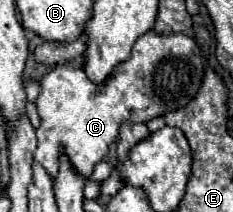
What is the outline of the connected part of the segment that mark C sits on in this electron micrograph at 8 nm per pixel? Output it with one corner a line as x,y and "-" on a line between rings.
153,31
141,35
135,45
133,45
133,53
125,63
119,63
113,73
103,81
103,83
93,83
87,75
85,75
85,63
79,65
71,65
71,63
63,63
57,65
55,69
51,69
43,79
41,79
41,93
37,99
37,109
41,115
41,127
37,129
37,151
33,155
35,161
39,161
51,177
57,175
59,169
59,155
57,151
63,151
65,155
69,155
71,163
75,165
75,169
83,175
89,177
95,163
99,163
109,145
117,139
119,135
119,125
125,121
131,123
147,123
149,119
157,117
157,115
167,115
169,111
175,111
179,107
183,107
187,101
191,101
191,97
195,97
201,79
203,79
203,57
201,57
201,49
197,47
197,43
183,35
183,33
173,33
173,35
155,35

